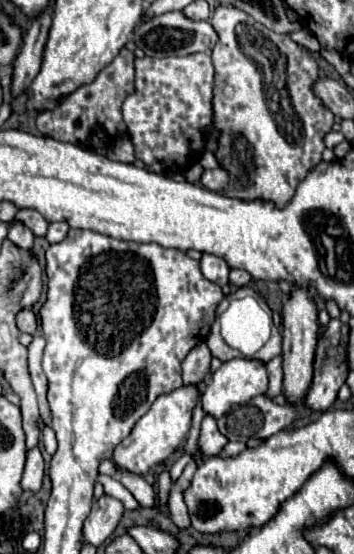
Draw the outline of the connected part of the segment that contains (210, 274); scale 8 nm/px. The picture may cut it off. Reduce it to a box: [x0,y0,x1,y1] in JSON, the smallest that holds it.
[200,253,230,287]

